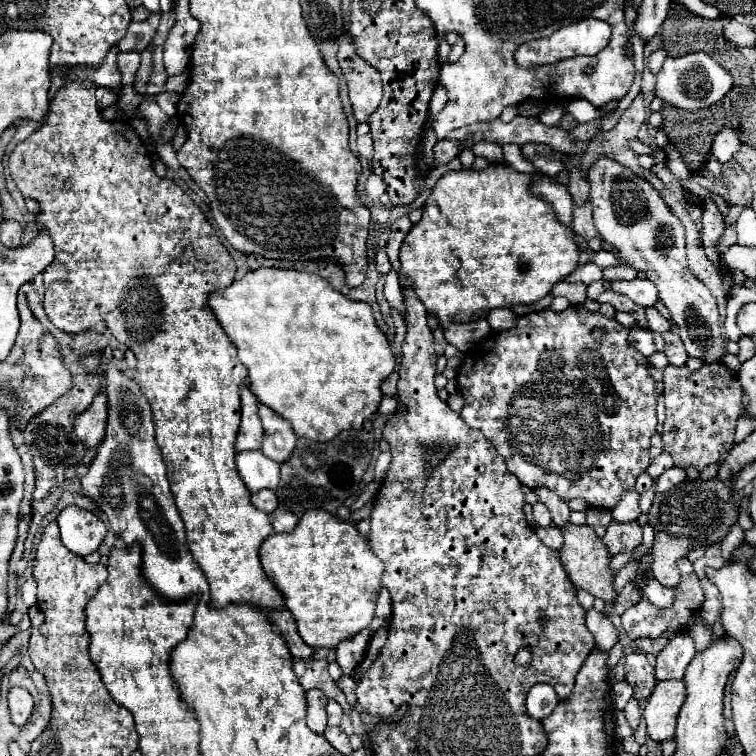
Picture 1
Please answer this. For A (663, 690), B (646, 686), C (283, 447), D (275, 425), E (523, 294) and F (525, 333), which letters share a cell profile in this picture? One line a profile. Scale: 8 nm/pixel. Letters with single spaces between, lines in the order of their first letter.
A
B
C D
E
F

